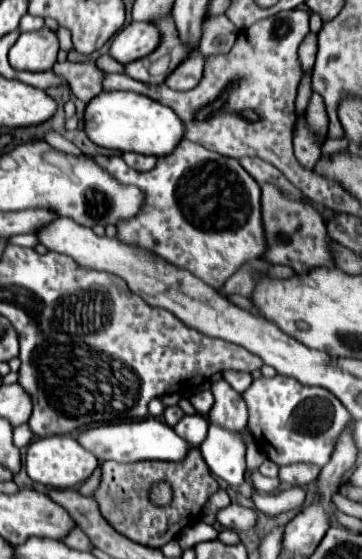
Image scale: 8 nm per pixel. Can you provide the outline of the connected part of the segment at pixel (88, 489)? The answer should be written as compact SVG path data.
M97 467L95 473L93 473L93 477L89 477L89 479L79 487L79 493L81 493L81 495L93 495L93 493L97 491L99 483L101 483L99 477L101 477L101 467Z

